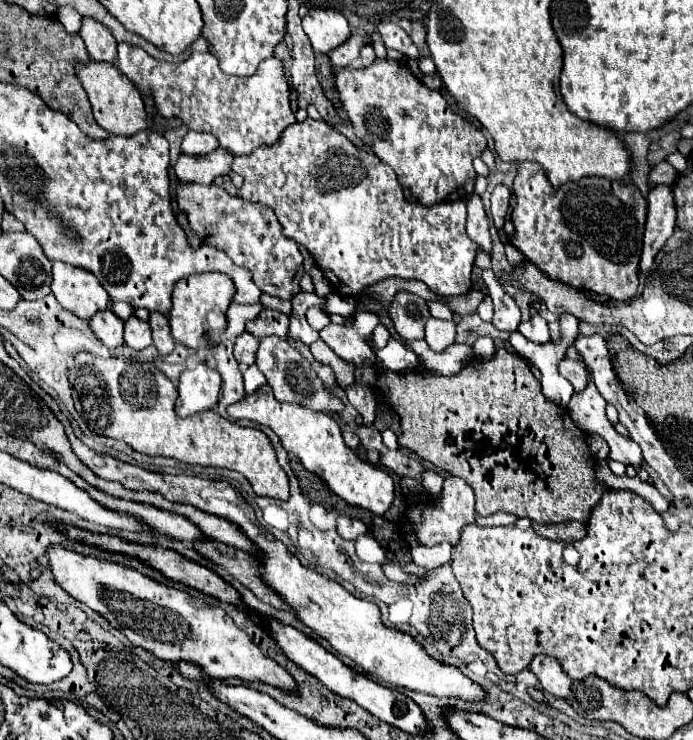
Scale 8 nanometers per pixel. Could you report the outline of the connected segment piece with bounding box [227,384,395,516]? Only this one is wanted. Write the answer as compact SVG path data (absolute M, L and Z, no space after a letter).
M267 384L261 386L257 392L245 396L241 402L231 404L227 408L227 412L235 420L245 418L249 422L269 426L281 438L283 448L289 454L295 454L309 472L321 476L327 482L327 486L337 496L341 496L345 502L361 506L365 510L371 510L373 514L379 514L379 516L389 512L393 498L395 498L393 478L387 472L363 462L351 448L347 448L343 442L339 424L333 418L329 418L327 414L313 412L299 404L279 402L273 396L271 386L267 386Z

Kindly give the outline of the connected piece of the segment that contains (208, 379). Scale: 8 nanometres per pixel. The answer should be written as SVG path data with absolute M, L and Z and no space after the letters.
M199 362L193 370L185 370L179 378L179 398L175 412L179 416L191 416L209 410L217 404L221 392L221 376L215 368Z

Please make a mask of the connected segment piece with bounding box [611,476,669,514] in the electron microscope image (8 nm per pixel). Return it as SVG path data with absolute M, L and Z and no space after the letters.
M623 476L623 478L611 478L613 482L613 488L617 490L635 490L635 494L643 496L643 500L647 500L659 514L667 512L669 508L669 502L659 494L659 490L651 484L651 482L643 482L639 476L635 478L629 478L629 476Z

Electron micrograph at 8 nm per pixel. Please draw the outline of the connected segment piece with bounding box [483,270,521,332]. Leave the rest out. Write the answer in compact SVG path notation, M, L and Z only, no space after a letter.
M483 270L483 282L489 288L489 296L493 298L495 304L495 314L493 314L493 324L499 330L509 330L515 332L521 322L521 312L515 304L515 300L499 286L499 280L495 278L493 270Z

